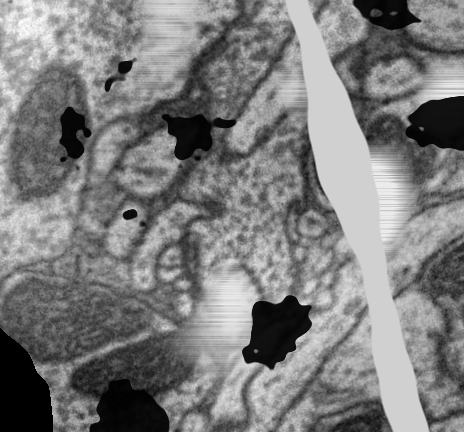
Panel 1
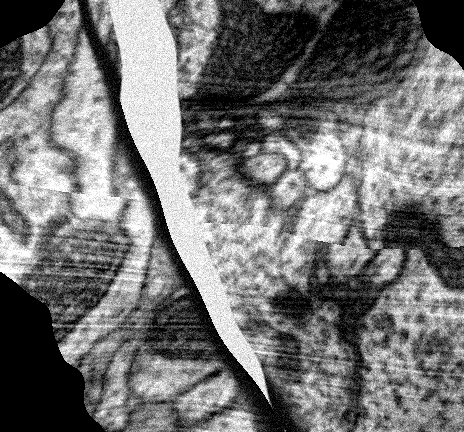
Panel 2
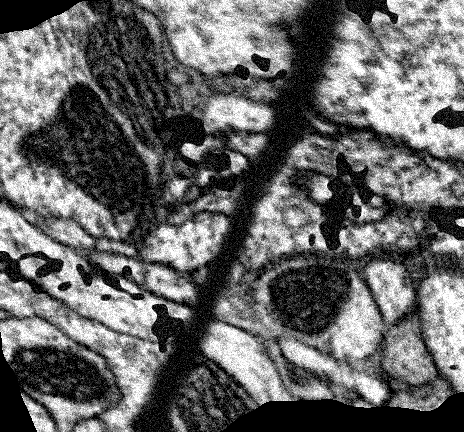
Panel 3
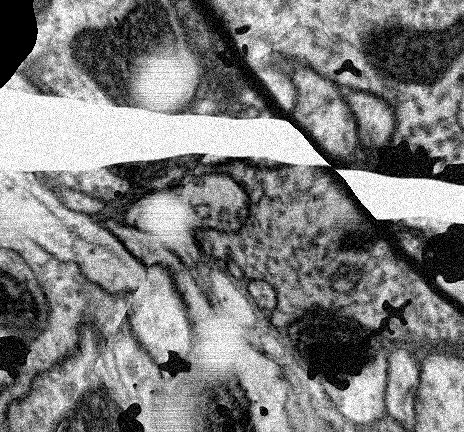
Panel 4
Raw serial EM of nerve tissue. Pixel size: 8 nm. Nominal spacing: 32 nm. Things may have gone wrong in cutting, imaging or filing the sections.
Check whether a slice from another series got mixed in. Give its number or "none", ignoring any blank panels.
none

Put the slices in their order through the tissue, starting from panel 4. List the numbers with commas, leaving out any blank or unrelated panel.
4, 2, 3, 1

